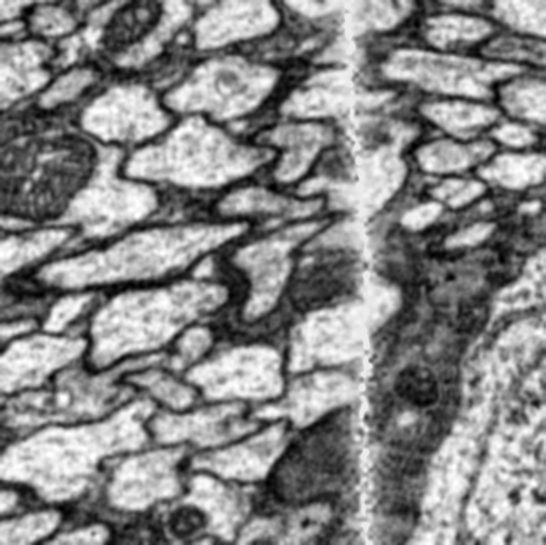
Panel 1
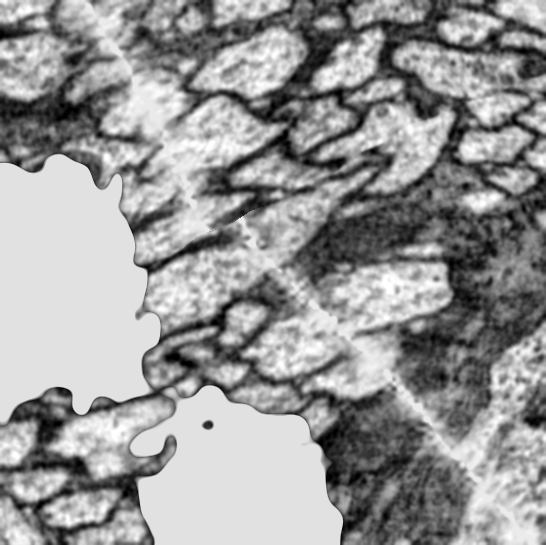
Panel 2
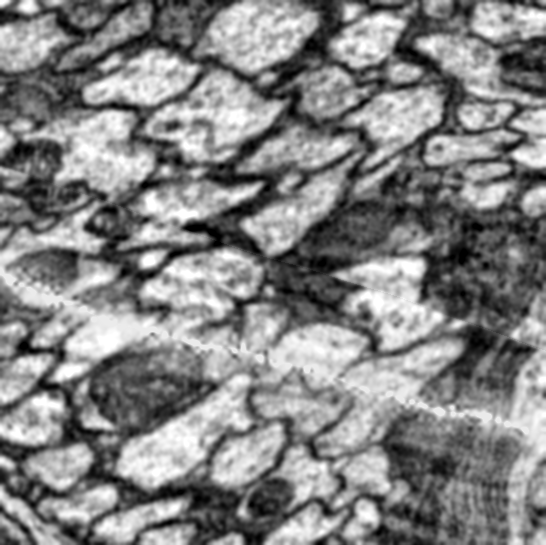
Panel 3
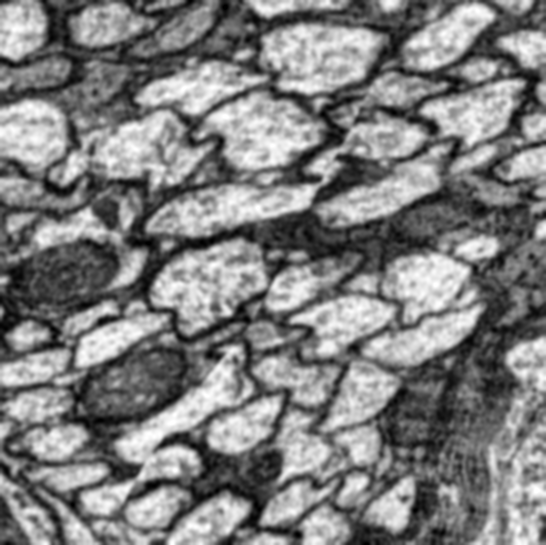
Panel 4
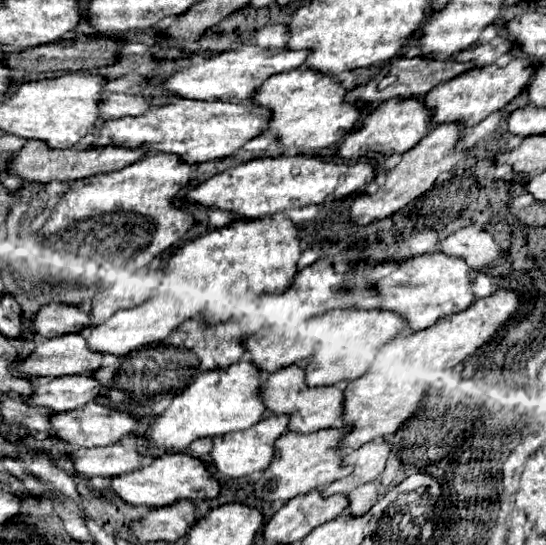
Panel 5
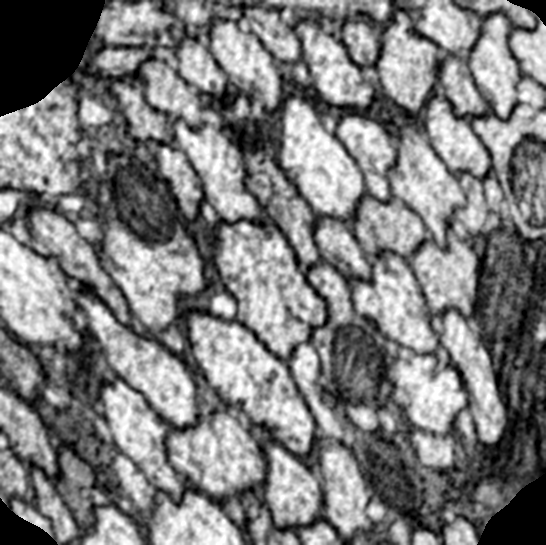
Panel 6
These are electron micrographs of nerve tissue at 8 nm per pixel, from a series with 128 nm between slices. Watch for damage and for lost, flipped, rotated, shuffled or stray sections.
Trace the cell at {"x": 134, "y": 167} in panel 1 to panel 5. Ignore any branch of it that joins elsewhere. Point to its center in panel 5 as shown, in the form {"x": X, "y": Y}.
{"x": 309, "y": 110}

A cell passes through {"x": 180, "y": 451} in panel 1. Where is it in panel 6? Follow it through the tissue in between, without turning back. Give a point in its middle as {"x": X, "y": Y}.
{"x": 369, "y": 143}

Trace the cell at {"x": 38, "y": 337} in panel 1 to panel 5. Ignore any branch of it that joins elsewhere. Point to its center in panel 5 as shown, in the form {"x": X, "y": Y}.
{"x": 123, "y": 334}

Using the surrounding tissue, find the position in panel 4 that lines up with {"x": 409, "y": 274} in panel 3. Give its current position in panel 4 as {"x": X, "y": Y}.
{"x": 438, "y": 278}

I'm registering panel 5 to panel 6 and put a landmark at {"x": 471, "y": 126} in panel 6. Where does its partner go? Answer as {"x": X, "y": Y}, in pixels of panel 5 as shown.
{"x": 327, "y": 524}

